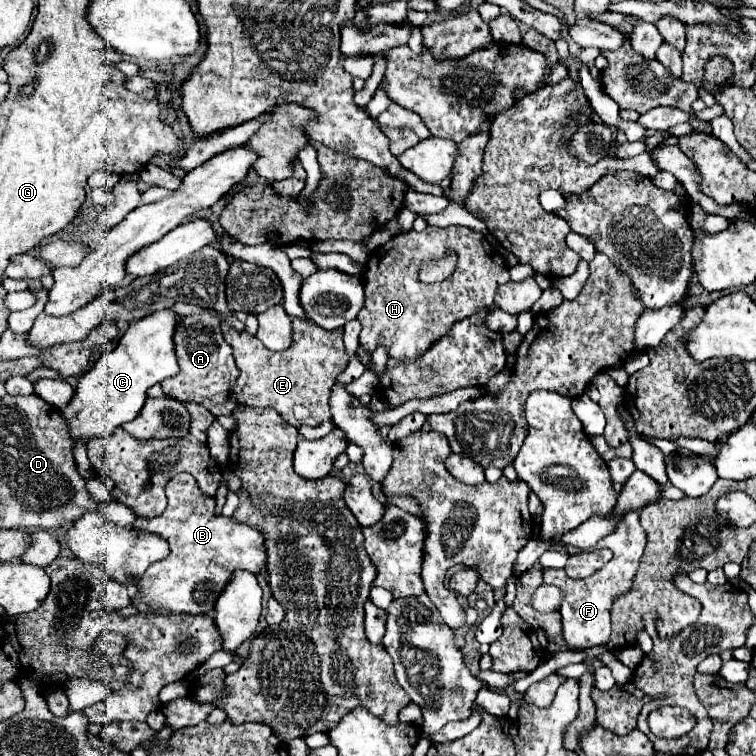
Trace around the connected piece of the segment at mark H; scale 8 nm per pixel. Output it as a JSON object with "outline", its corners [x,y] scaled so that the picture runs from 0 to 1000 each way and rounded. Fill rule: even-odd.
{"outline":[[[597,298],[589,303],[565,300],[557,308],[552,308],[552,306],[528,308],[528,311],[517,313],[509,324],[493,329],[488,335],[488,345],[483,348],[483,358],[478,364],[478,372],[483,380],[483,401],[480,401],[480,409],[475,411],[475,419],[472,419],[472,425],[478,427],[478,446],[475,446],[478,456],[488,467],[493,467],[493,462],[499,456],[509,456],[515,462],[515,472],[552,475],[575,451],[581,451],[586,443],[591,443],[599,425],[610,425],[626,414],[636,414],[642,409],[649,409],[652,390],[655,390],[657,380],[673,372],[673,353],[668,351],[665,337],[649,327],[649,321],[642,316],[642,311],[636,311],[620,300],[612,300],[612,298]],[[591,329],[602,329],[607,337],[602,361],[591,372],[583,372],[575,377],[557,374],[552,369],[557,348],[565,343],[578,343],[578,340],[589,337]]]}

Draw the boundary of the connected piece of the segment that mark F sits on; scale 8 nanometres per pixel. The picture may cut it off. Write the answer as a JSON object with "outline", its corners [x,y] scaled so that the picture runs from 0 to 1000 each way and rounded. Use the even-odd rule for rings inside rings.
{"outline":[[[848,673],[829,676],[821,689],[813,694],[813,700],[792,716],[792,724],[806,724],[813,731],[813,739],[798,747],[792,755],[787,755],[776,766],[753,766],[745,753],[718,753],[721,771],[737,774],[745,782],[745,795],[742,795],[742,816],[745,816],[745,843],[753,848],[758,856],[787,856],[798,853],[806,848],[808,840],[808,821],[806,821],[806,808],[813,798],[816,790],[832,784],[837,776],[837,763],[843,758],[851,726],[853,726],[853,705],[845,692],[845,679]]]}

